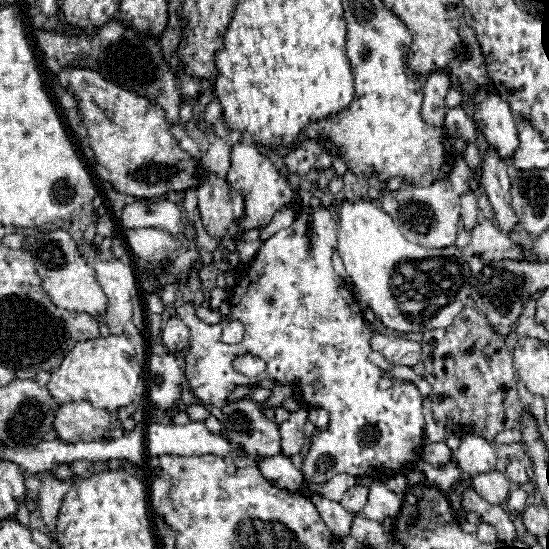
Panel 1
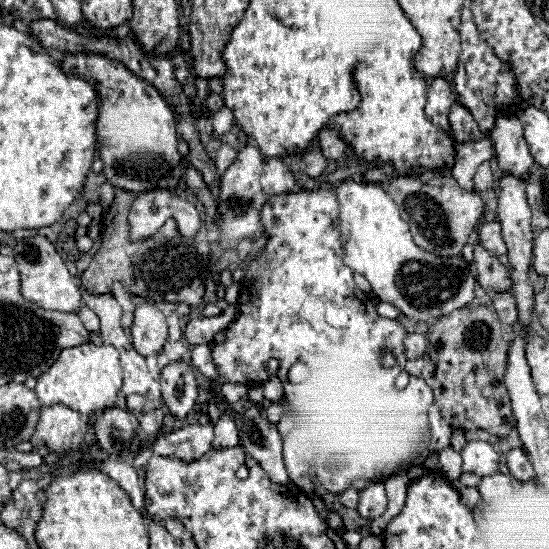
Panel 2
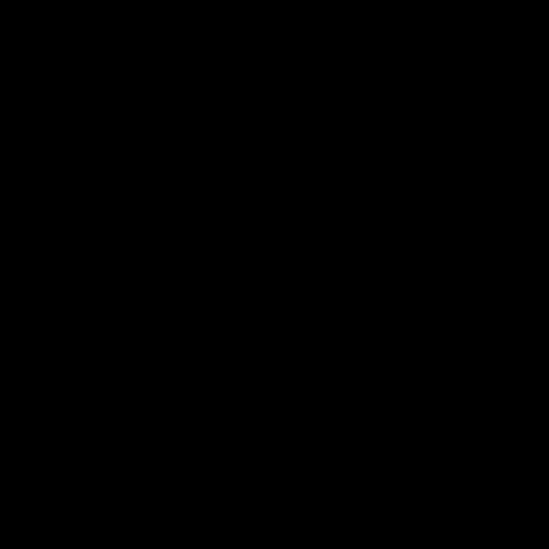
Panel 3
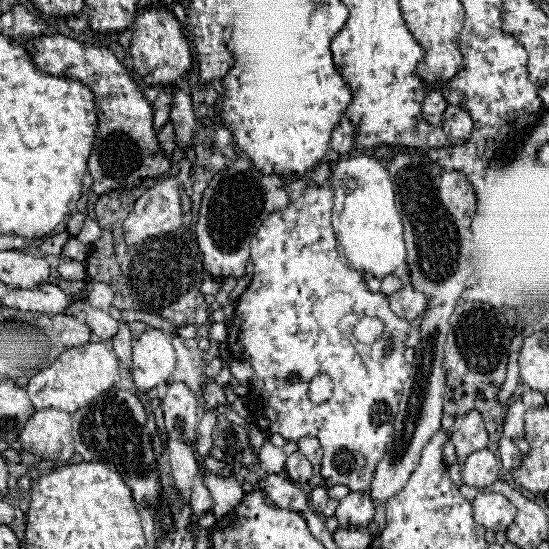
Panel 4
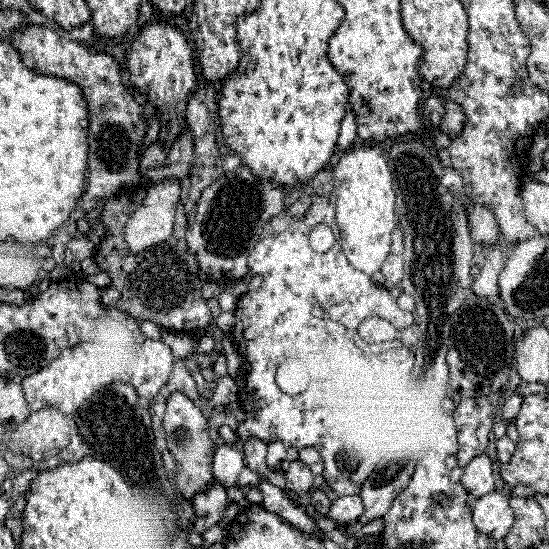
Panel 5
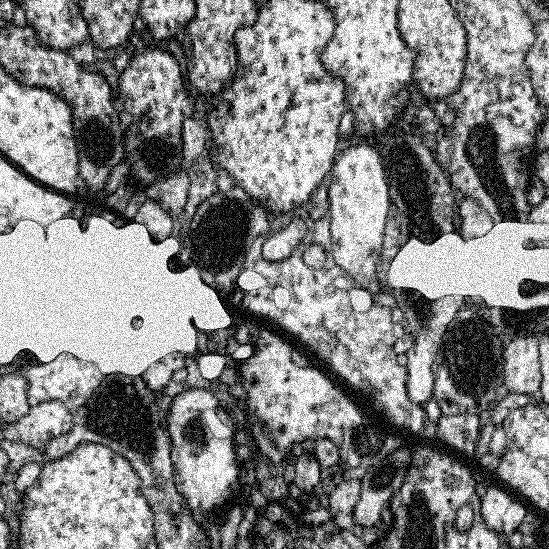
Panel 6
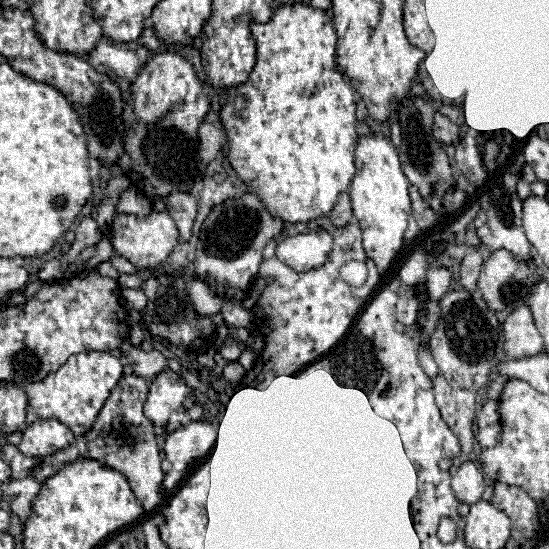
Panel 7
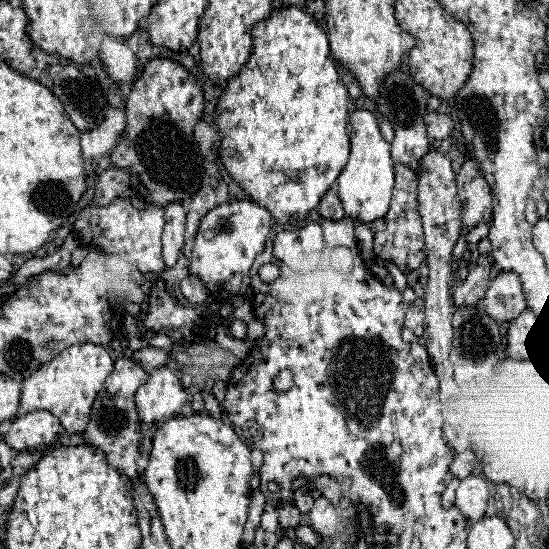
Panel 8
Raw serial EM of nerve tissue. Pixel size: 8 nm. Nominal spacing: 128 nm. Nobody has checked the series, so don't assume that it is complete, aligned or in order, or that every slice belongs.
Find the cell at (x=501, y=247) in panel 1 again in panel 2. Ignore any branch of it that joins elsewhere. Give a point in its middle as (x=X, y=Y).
(x=490, y=234)

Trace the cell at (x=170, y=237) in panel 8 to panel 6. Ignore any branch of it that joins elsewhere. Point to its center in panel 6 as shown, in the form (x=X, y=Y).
(x=173, y=191)

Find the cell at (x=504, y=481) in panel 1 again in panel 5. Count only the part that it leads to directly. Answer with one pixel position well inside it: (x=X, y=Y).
(x=492, y=514)

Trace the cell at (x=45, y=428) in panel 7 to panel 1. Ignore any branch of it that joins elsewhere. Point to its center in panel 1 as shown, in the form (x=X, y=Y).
(x=77, y=421)

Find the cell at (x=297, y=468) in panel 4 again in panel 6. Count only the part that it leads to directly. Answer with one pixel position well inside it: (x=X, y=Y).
(x=308, y=472)

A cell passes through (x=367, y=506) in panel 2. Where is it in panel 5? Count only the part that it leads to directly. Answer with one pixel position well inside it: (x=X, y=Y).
(x=346, y=509)

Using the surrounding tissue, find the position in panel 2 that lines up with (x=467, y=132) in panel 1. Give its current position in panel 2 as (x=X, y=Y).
(x=474, y=130)

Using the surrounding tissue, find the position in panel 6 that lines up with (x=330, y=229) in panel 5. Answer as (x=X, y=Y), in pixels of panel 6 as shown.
(x=320, y=244)

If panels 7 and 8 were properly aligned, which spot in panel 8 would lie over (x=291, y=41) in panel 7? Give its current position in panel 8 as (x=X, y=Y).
(x=286, y=36)

